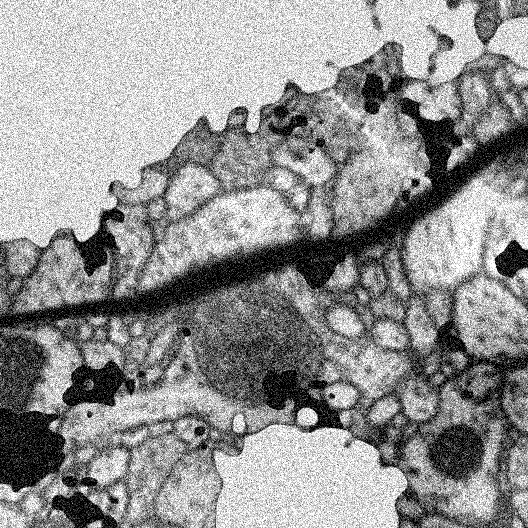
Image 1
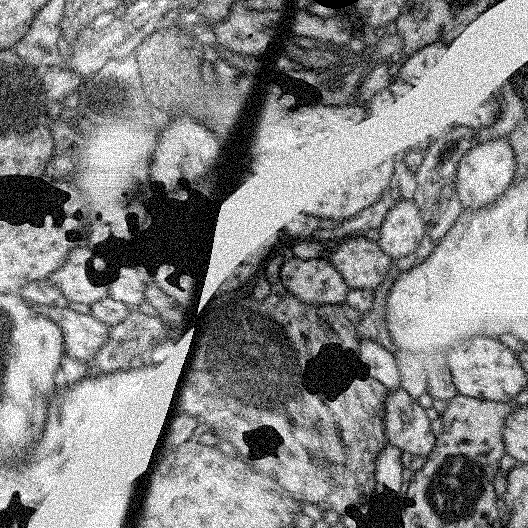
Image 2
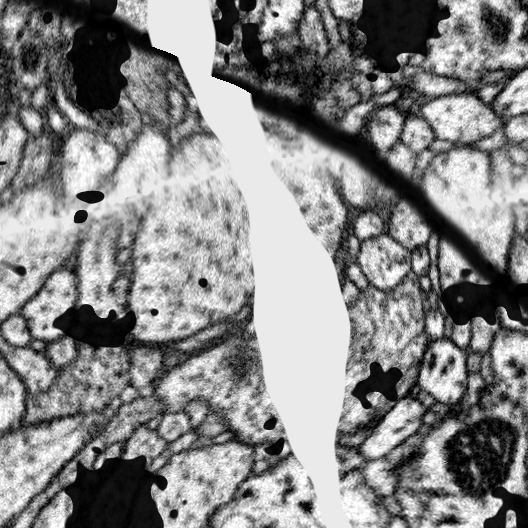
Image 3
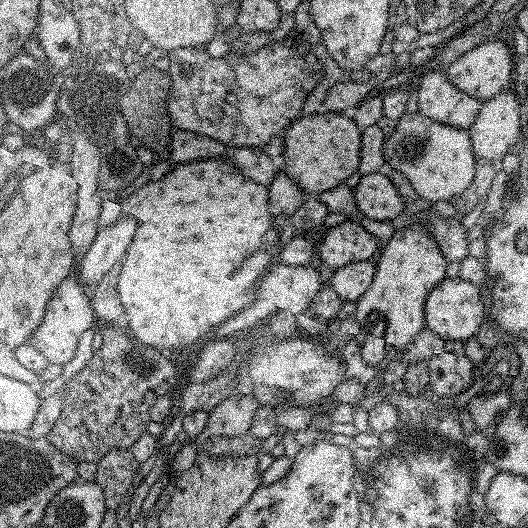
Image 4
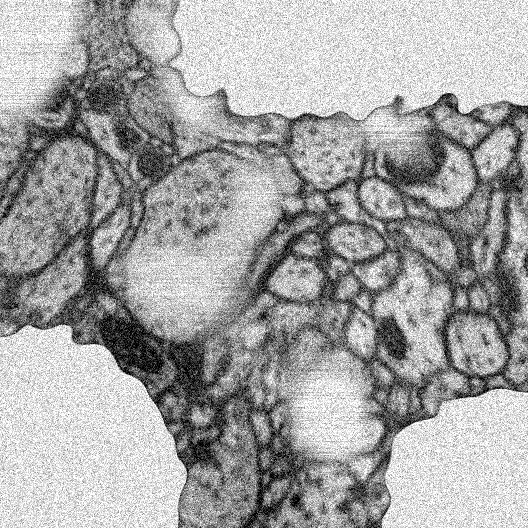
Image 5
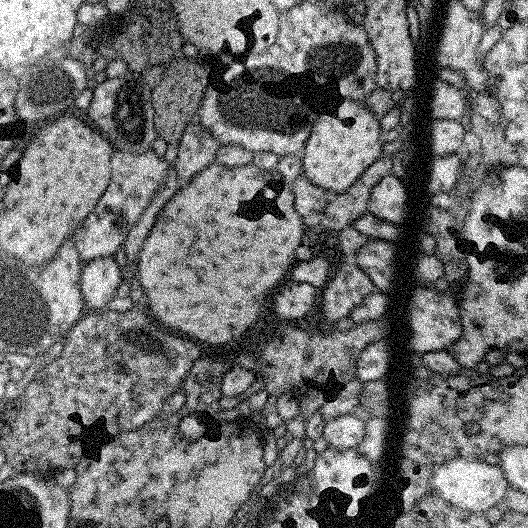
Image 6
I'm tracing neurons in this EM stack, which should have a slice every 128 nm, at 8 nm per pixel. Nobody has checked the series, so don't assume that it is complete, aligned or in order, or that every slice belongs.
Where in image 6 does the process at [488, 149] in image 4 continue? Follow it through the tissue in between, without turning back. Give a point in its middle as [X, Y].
[445, 171]

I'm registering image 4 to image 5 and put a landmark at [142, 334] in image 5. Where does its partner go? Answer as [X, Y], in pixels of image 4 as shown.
[148, 350]

